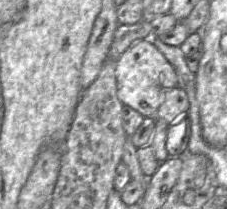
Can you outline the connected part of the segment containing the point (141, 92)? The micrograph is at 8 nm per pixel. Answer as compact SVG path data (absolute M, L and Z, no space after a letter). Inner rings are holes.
M142 39L128 48L116 63L116 88L120 102L144 118L155 117L167 91L178 86L178 77L168 60L151 39Z

